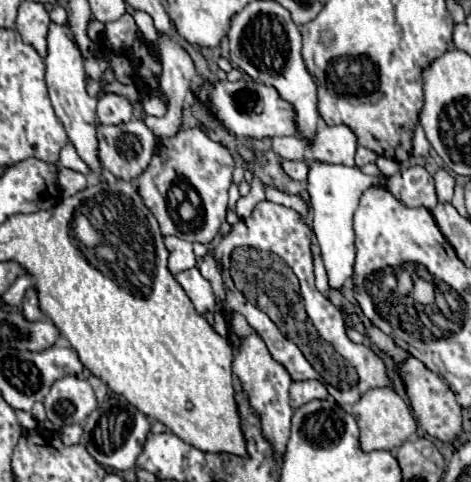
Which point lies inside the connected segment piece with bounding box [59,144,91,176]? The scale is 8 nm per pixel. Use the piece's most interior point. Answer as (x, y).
(69, 158)

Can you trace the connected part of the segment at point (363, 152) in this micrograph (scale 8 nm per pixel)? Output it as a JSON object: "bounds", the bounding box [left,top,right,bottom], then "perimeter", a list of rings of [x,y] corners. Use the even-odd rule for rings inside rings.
{"bounds":[355,146,377,166],"perimeter":[[[363,146],[357,148],[357,152],[355,152],[355,164],[357,166],[365,166],[365,164],[375,162],[375,160],[377,160],[377,154],[375,152],[371,152],[369,148],[363,148]]]}

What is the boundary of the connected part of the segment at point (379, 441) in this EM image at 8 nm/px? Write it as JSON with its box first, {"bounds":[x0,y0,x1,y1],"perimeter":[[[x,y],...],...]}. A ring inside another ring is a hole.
{"bounds":[351,388,417,452],"perimeter":[[[373,388],[371,392],[363,394],[361,400],[353,406],[351,412],[359,424],[361,432],[361,450],[373,452],[373,450],[395,450],[403,446],[415,432],[417,422],[407,406],[407,402],[391,388]]]}

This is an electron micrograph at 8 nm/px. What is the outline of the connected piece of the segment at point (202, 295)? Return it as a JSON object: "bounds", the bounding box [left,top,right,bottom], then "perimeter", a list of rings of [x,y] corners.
{"bounds":[175,268,215,314],"perimeter":[[[189,268],[189,270],[185,270],[185,272],[179,272],[179,274],[175,276],[175,280],[183,286],[183,290],[185,290],[187,296],[191,298],[191,302],[195,304],[195,308],[197,308],[199,314],[213,312],[215,298],[213,298],[211,284],[201,276],[201,272],[199,272],[197,268]]]}

